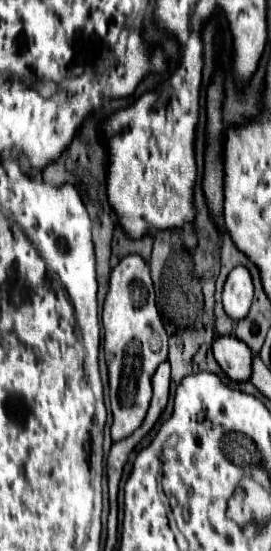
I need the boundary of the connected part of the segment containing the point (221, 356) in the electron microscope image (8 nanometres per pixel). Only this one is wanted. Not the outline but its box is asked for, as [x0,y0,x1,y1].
[212,337,252,381]

